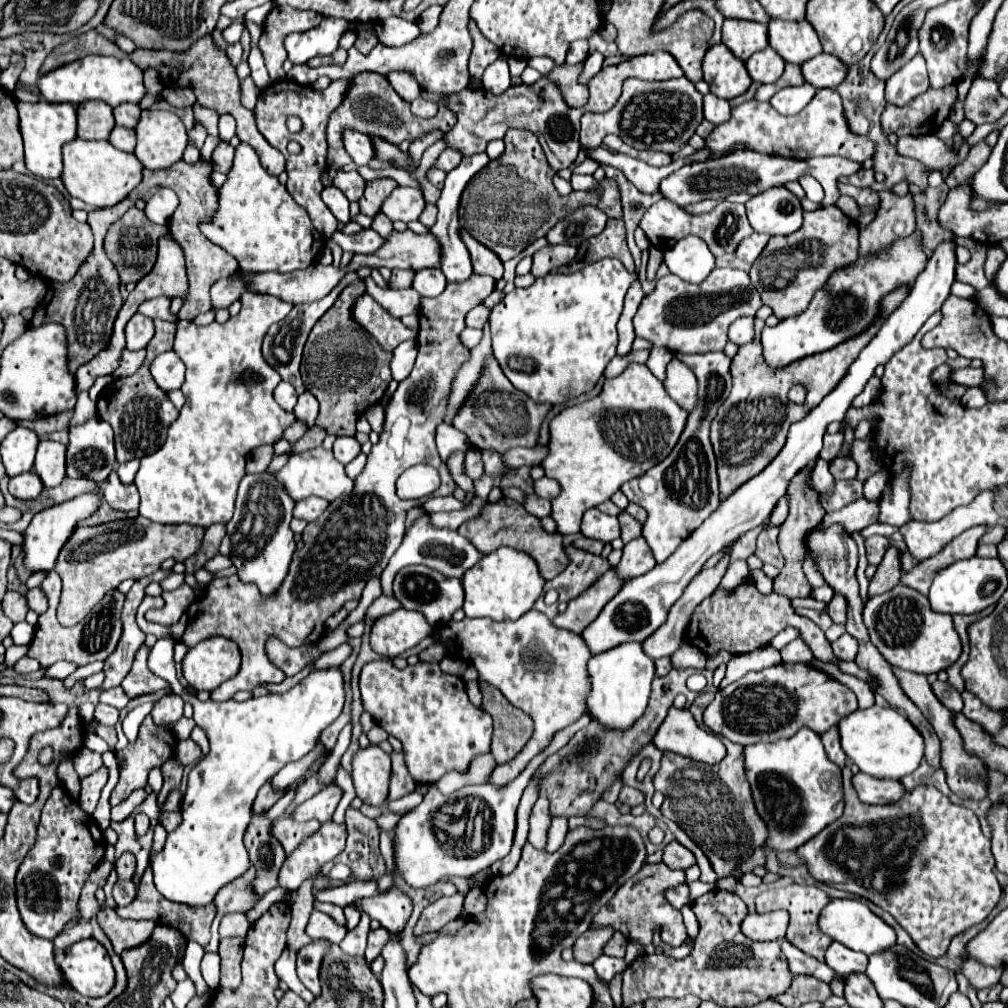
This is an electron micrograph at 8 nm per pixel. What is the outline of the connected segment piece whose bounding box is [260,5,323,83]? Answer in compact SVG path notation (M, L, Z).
M276 5L266 21L264 21L264 33L260 37L260 49L266 59L266 69L272 79L272 83L282 81L286 77L282 63L286 61L288 53L284 49L284 39L290 33L300 33L316 27L322 21L323 16L314 11L300 11L292 9L288 5Z

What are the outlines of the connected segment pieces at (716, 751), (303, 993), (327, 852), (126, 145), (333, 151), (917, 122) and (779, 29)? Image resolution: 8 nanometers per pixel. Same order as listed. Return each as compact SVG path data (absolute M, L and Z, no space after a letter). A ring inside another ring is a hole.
M672 707L660 725L654 745L660 751L672 751L692 761L716 765L724 759L726 747L718 735L700 729L688 709Z
M286 949L286 951L282 953L282 957L278 959L278 963L276 963L276 975L278 975L280 981L284 981L296 995L300 995L300 997L306 1001L306 1005L310 1005L314 997L312 997L312 993L310 993L308 989L304 989L303 983L298 981L296 959L296 953Z
M330 821L322 825L318 833L308 837L304 845L284 861L280 871L280 885L286 889L298 889L300 883L308 877L316 877L320 867L332 861L346 843L346 825L336 825Z
M114 127L108 141L110 141L116 149L126 151L126 153L132 153L134 147L136 147L136 133L130 131L130 129L124 129L124 127Z
M366 71L366 73L360 73L352 79L352 83L344 95L344 101L330 115L330 121L328 121L328 165L332 169L342 169L344 165L352 163L352 159L348 157L348 153L340 141L340 133L344 129L356 129L360 133L376 135L376 137L382 137L382 139L394 143L394 145L400 145L404 139L414 141L416 137L432 131L432 129L444 129L446 127L444 131L448 131L448 129L452 129L454 123L456 123L456 115L446 105L438 107L438 113L434 119L424 121L420 117L414 117L410 113L410 103L398 97L398 93L388 83L386 75ZM444 119L450 119L452 123L444 125Z
M946 85L940 89L930 87L926 93L914 97L900 109L886 105L882 113L882 129L886 135L896 133L898 137L934 133L942 121L948 119L954 101L956 85Z
M782 21L768 23L768 45L788 63L802 63L822 53L820 39L808 21Z

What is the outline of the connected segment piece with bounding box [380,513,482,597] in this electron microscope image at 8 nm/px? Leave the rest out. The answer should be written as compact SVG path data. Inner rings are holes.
M426 513L414 521L414 525L406 531L404 541L400 545L400 549L392 555L388 567L384 569L380 581L382 581L382 589L384 595L392 597L392 581L396 577L396 573L404 567L404 565L426 565L432 567L436 571L440 571L446 577L462 577L466 569L474 567L478 561L482 559L482 553L464 537L460 537L458 531L448 531L448 529L436 529L430 523L426 523Z

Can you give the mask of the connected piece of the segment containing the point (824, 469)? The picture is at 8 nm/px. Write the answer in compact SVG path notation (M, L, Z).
M818 459L816 467L812 469L812 485L814 485L814 489L818 491L818 497L826 497L826 495L828 495L828 491L830 491L832 485L834 485L834 477L832 477L832 473L828 471L828 461Z

